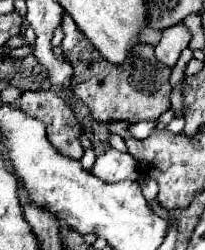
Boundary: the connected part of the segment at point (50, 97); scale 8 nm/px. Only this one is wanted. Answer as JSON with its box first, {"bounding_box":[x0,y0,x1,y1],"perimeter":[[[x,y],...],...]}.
{"bounding_box":[19,90,83,160],"perimeter":[[[53,90],[23,92],[19,106],[23,112],[47,124],[47,138],[61,154],[75,160],[83,156],[83,146],[79,142],[83,134],[81,122],[59,94]]]}

